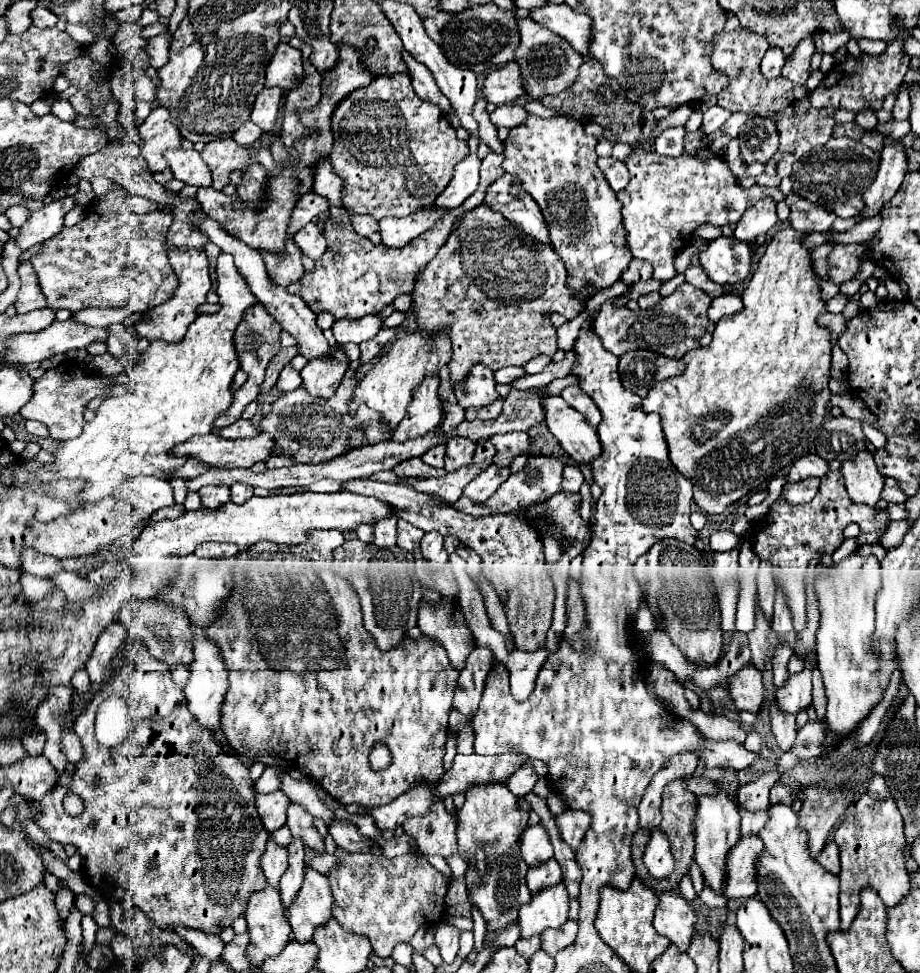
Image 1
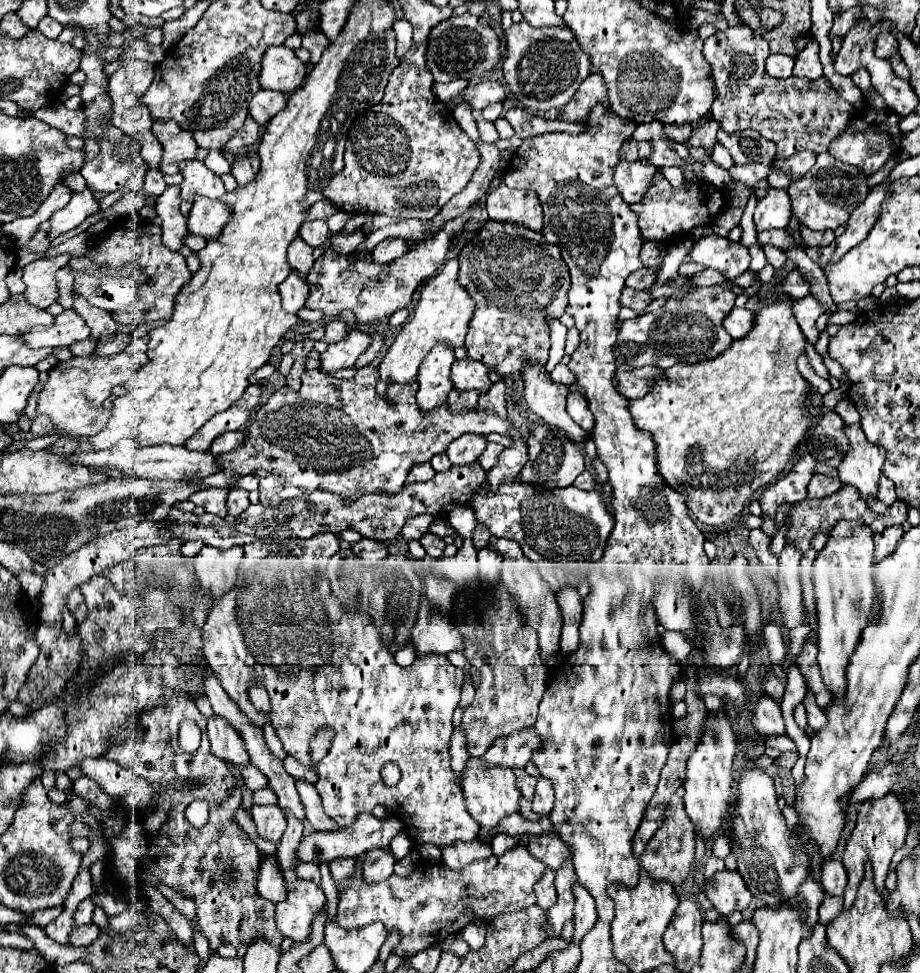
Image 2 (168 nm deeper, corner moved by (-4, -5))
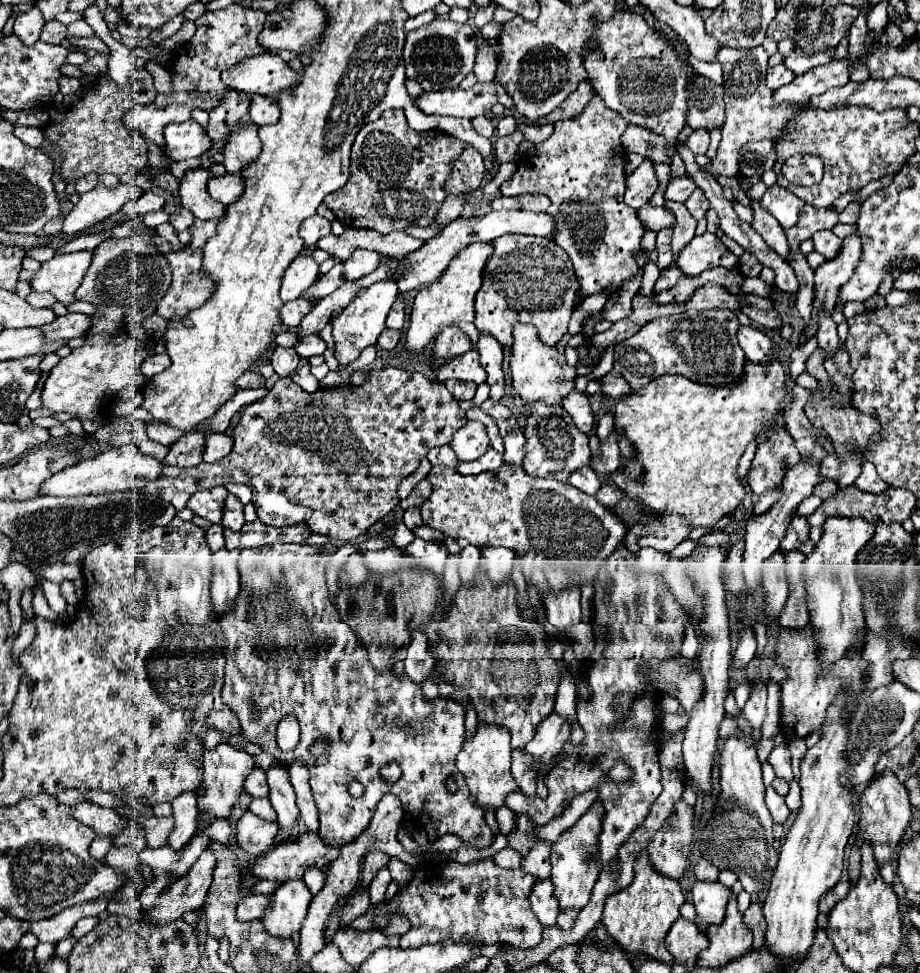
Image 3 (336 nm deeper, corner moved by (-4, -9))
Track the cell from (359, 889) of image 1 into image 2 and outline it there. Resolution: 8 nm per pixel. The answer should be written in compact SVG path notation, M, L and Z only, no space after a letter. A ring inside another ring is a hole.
M515 845L503 855L491 855L487 859L473 861L463 871L453 871L443 863L419 863L409 877L399 877L393 873L391 877L379 883L367 883L363 875L353 875L349 879L349 887L339 889L335 923L339 923L343 929L351 929L381 921L389 929L389 933L399 931L399 945L393 949L393 955L403 957L405 953L417 953L433 943L447 939L449 935L459 933L471 921L491 921L501 911L521 911L533 905L535 903L533 885L537 883L545 869L547 869L545 863L541 859L535 859L535 855L531 855L531 851L527 851L525 845Z

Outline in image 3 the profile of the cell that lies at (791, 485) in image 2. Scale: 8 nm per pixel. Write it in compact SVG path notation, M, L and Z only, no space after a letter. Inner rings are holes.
M773 427L769 437L757 447L751 471L747 475L751 491L761 495L775 489L783 477L785 465L797 463L799 457L801 455L793 443L793 437L783 427Z

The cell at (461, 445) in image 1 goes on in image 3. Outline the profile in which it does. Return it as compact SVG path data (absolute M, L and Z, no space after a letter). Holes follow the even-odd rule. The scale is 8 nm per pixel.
M467 421L451 441L451 447L459 461L473 461L479 459L489 449L487 429L479 421Z

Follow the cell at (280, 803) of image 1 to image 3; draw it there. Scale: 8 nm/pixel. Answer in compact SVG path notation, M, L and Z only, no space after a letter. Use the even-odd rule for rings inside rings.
M251 811L237 821L237 847L251 857L267 853L279 835L279 825L269 823Z

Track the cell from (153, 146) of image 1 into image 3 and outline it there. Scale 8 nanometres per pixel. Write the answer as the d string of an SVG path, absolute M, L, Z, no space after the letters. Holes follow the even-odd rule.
M193 119L183 123L169 123L165 127L165 143L167 143L165 155L171 161L201 157L211 147L211 139L205 135L205 129Z

